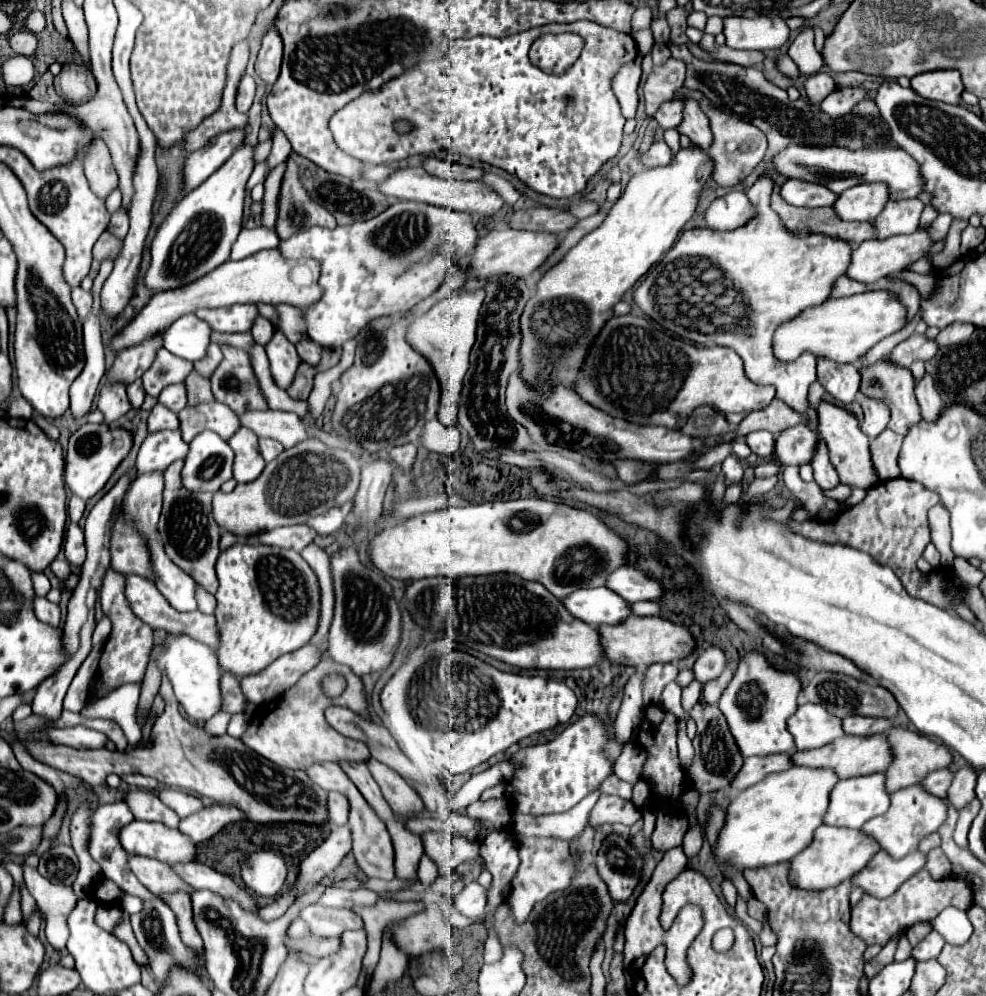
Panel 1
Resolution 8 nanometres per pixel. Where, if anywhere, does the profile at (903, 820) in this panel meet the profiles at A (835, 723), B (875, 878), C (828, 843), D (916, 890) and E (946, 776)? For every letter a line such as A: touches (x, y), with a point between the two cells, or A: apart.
A: apart
B: touches (896, 857)
C: touches (871, 836)
D: apart
E: touches (931, 792)

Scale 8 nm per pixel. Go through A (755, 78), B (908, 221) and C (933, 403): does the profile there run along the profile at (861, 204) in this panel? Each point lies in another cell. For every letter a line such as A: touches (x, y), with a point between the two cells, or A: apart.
A: apart
B: touches (881, 210)
C: apart

